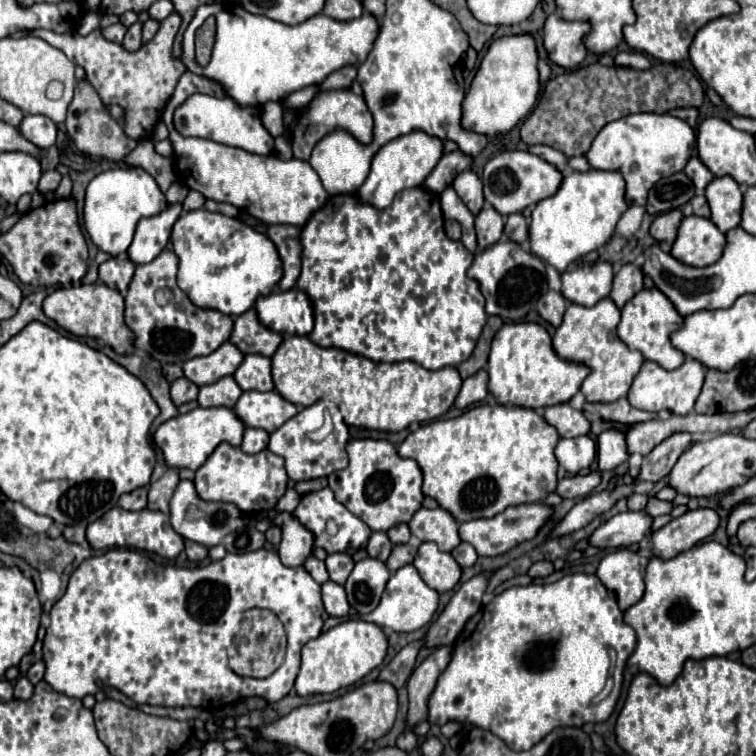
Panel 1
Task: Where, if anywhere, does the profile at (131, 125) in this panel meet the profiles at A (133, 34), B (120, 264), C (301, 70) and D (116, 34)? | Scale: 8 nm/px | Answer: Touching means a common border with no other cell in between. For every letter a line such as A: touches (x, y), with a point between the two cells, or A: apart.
A: touches (131, 50)
B: apart
C: touches (184, 64)
D: touches (107, 38)

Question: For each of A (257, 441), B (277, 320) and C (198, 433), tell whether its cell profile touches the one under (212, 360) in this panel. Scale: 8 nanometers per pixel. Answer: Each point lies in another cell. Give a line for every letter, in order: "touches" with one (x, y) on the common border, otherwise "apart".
A: apart
B: apart
C: apart

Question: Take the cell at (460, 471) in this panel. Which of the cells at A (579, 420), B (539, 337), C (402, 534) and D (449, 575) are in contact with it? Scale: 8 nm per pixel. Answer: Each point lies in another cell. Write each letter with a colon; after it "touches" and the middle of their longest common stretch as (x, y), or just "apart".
A: touches (552, 425)
B: touches (514, 405)
C: apart
D: apart

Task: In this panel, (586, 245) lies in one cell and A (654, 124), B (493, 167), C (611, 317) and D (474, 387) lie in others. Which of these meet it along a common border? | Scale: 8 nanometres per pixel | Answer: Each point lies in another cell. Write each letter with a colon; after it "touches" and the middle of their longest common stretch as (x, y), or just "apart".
A: touches (623, 178)
B: touches (555, 193)
C: apart
D: apart

